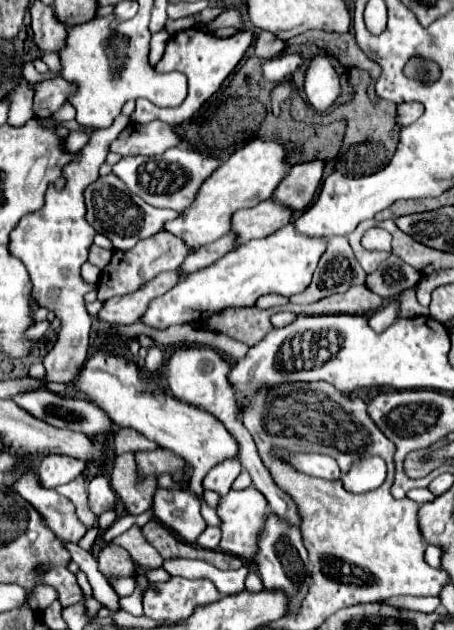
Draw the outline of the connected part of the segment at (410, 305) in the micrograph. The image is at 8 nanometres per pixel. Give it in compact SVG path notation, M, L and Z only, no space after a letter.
M409 289L409 291L401 293L399 297L401 297L401 313L399 313L401 317L417 317L417 315L429 315L429 311L417 303L413 289Z

